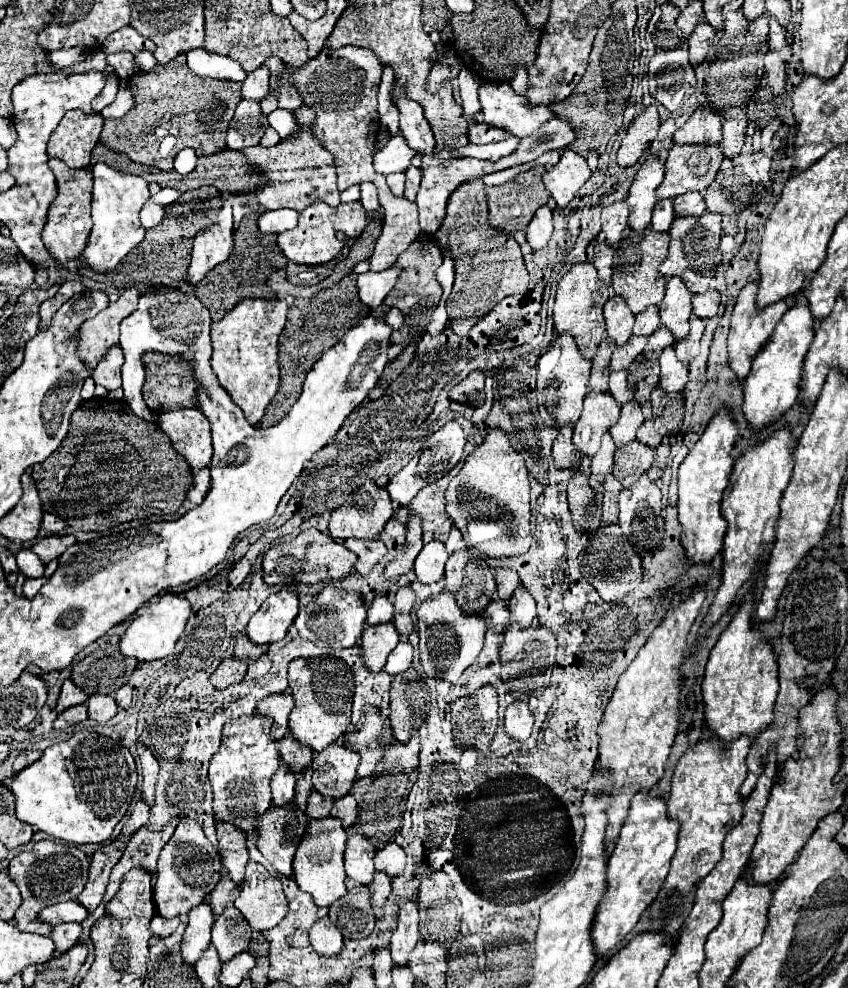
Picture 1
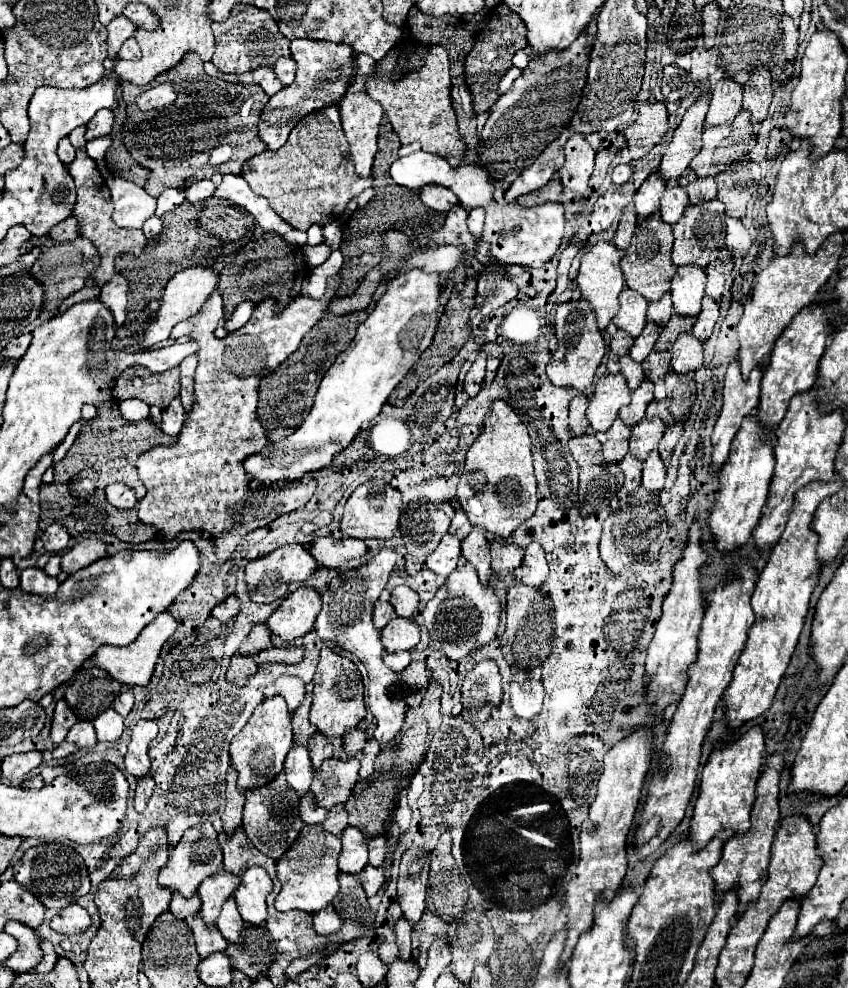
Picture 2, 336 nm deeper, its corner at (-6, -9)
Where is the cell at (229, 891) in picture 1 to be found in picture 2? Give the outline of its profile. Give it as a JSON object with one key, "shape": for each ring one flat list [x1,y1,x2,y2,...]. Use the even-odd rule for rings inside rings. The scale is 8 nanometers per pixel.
{"shape":[[241,828,223,842,223,858,225,858,227,872,241,876,241,872,245,870,251,856,253,856,253,852,251,852,251,848,247,844,247,836,243,834]]}

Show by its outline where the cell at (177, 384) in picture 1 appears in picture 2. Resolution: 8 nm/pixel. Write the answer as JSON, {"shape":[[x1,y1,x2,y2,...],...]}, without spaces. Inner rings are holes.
{"shape":[[139,364,129,366,115,382,113,396,117,400,139,398,149,406,159,406,165,410,169,402,179,396,179,368,175,366,157,374]]}

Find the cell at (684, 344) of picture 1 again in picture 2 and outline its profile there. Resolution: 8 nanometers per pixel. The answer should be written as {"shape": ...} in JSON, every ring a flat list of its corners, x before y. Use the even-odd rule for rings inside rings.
{"shape":[[705,296,705,298,703,298,703,310,701,310,701,314,697,316,697,322,695,322,693,330,691,330,693,336,695,336,697,340,705,342,705,340,711,336,711,332,713,332,713,326,715,326,715,322,717,322,717,316,719,316,719,306,717,306,717,302]]}

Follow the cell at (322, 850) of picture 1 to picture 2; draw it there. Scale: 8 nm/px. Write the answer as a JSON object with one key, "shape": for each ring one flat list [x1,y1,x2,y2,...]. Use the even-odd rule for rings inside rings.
{"shape":[[305,826,297,836,295,844,285,852,281,860,277,860,277,876,283,888,275,900,275,908,279,912,303,910,309,914,327,908,339,894,339,882,337,882,339,852,341,852,339,836,325,832,323,826]]}

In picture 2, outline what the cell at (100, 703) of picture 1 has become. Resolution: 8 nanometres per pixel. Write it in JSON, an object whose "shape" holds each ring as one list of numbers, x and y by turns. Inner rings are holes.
{"shape":[[113,708,101,712,93,720,93,724,95,724,95,730,97,730,99,742,113,742,113,740,119,740,121,734,123,734,123,718]]}

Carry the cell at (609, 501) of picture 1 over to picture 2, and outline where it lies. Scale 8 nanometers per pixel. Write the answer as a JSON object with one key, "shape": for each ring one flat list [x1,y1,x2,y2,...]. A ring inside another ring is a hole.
{"shape":[[627,454,621,462,619,462,619,468,621,472,625,474,625,490,631,488,631,492,641,484,641,462,633,456,633,454]]}

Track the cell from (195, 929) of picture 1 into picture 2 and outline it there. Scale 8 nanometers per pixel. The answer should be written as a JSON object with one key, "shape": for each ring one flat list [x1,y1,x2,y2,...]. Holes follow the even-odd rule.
{"shape":[[219,872,219,876,209,876,207,880,203,880,203,884,199,886,199,898,201,898,201,910,199,916,201,920,205,920,207,926,213,926,215,920,219,918,221,906,223,902,233,896,235,888,239,886,241,876,233,876,229,872]]}

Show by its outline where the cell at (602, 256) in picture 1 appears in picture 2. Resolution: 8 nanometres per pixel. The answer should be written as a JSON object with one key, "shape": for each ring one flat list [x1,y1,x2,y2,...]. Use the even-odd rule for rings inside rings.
{"shape":[[625,210,623,216,621,216,621,220,619,220,619,228,617,228,615,236,613,236,613,244,619,250,627,250,627,244,631,242,635,224,637,224,637,214,633,210]]}

